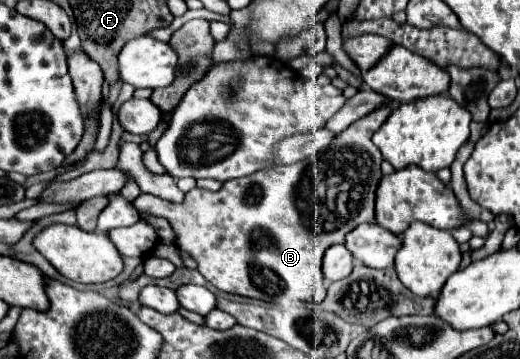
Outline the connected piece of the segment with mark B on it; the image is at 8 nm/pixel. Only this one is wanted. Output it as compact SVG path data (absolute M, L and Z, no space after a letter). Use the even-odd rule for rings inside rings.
M385 105L379 111L373 111L373 115L359 119L343 133L339 133L331 147L323 151L323 163L321 157L315 155L307 161L297 161L295 165L277 165L241 179L225 181L217 193L195 187L179 205L163 203L153 195L139 195L133 205L143 213L165 217L175 231L175 245L197 261L197 271L219 291L261 301L275 301L279 295L297 293L299 301L319 305L327 295L321 271L325 251L335 243L345 243L345 235L357 225L375 221L375 191L383 177L383 157L381 151L373 145L371 137L389 117L389 113L391 107Z

